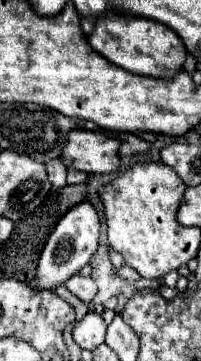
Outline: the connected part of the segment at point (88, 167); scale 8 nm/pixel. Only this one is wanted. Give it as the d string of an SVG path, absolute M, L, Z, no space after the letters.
M71 131L61 151L61 161L83 173L111 173L117 171L119 141L103 133Z

